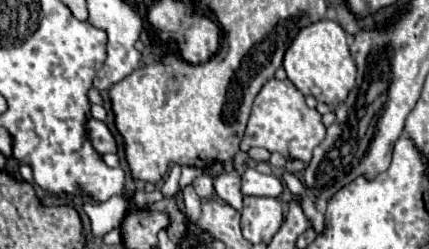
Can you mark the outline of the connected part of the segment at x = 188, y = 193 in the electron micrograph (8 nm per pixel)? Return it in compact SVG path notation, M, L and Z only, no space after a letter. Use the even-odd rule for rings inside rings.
M193 185L183 187L183 199L185 199L185 213L187 213L187 217L189 217L193 223L197 223L197 219L199 219L199 215L201 215L201 199L199 199L199 195L195 193Z

